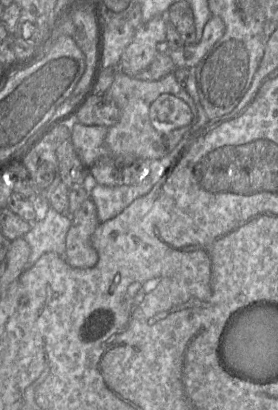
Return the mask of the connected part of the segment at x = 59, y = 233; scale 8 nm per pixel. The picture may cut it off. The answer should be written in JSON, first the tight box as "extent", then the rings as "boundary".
{"extent":[23,207,71,269],"boundary":[[[51,207],[43,220],[33,222],[30,231],[23,236],[31,248],[26,269],[32,267],[43,254],[48,252],[63,257],[70,226],[71,217],[68,214],[60,214]]]}

